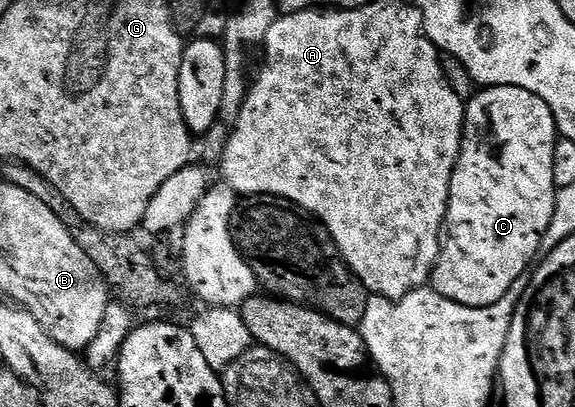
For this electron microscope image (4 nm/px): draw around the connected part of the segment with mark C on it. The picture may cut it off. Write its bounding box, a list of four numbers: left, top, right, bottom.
[431,86,558,308]

